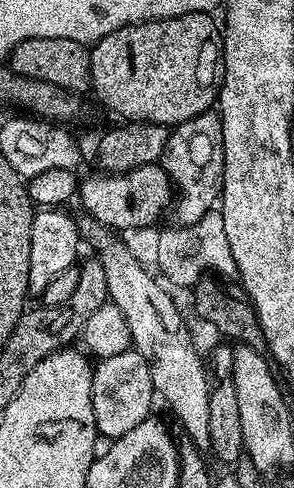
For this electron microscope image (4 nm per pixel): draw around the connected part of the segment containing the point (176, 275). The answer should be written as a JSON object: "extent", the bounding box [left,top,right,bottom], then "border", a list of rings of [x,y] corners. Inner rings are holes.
{"extent":[156,210,236,289],"border":[[[212,210],[192,225],[181,225],[161,232],[156,242],[156,260],[165,278],[172,284],[191,289],[208,273],[220,276],[236,274],[235,260],[232,258],[224,233],[221,211]]]}

